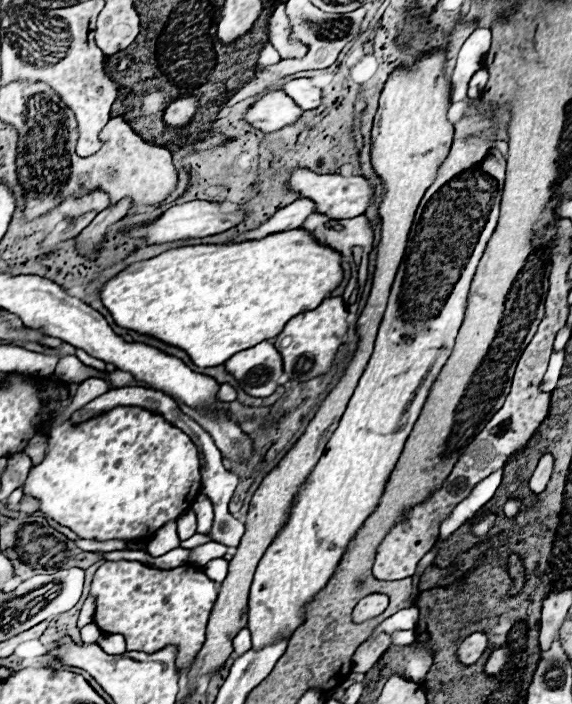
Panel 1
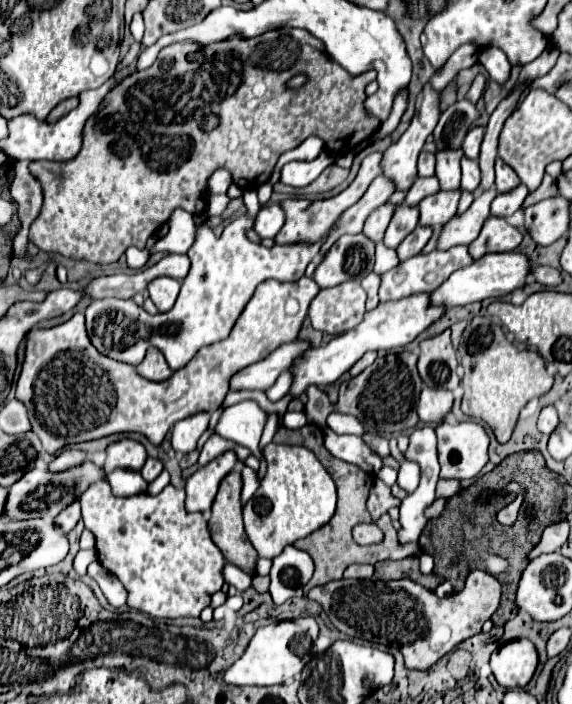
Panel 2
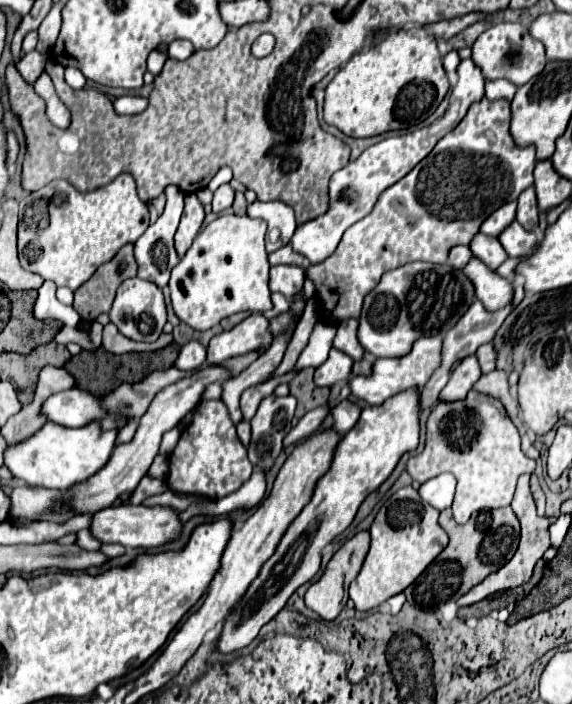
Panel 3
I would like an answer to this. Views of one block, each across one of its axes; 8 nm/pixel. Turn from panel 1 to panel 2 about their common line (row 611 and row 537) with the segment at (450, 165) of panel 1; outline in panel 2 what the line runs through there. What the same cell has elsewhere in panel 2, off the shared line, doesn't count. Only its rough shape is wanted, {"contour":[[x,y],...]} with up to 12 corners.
{"contour":[[268,444],[244,506],[260,558],[334,516],[336,486],[304,446]]}

